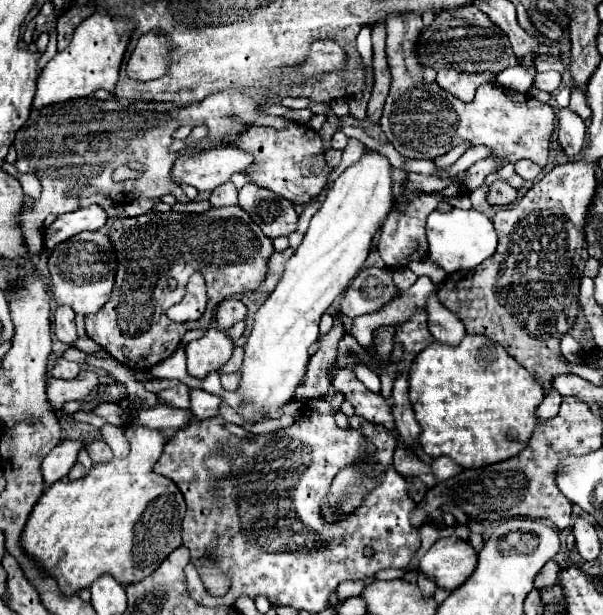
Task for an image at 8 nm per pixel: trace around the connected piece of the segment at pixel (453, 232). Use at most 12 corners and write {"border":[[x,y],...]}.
{"border":[[433,211],[429,259],[447,273],[473,269],[497,247],[479,211]]}

